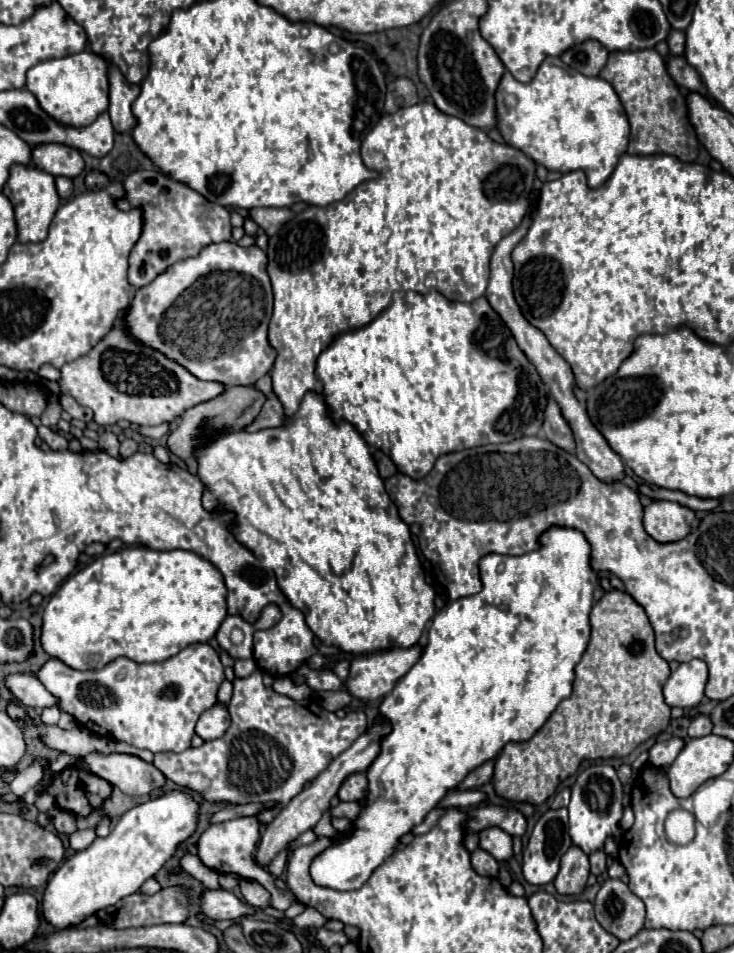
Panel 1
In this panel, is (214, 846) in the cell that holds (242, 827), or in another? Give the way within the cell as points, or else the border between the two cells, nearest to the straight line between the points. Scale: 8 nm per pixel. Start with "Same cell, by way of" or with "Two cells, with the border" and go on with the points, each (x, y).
Same cell, by way of (220, 840)

